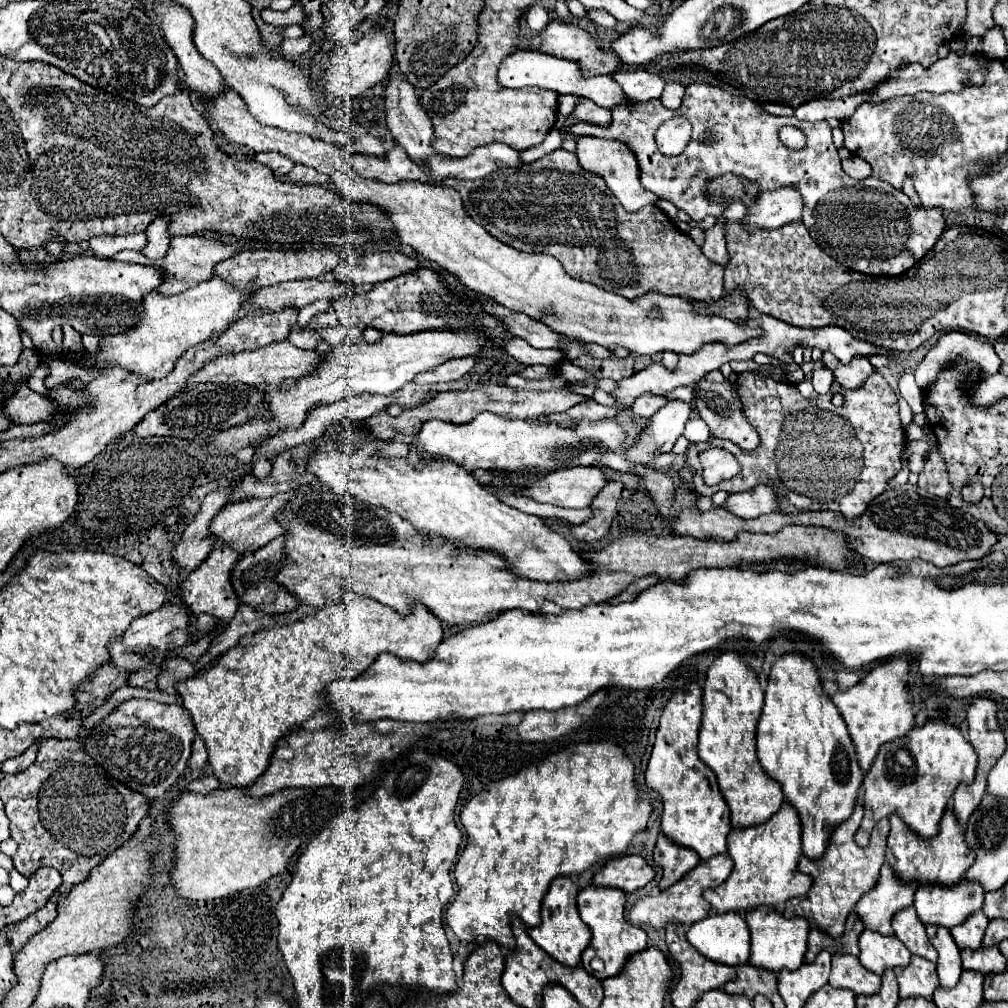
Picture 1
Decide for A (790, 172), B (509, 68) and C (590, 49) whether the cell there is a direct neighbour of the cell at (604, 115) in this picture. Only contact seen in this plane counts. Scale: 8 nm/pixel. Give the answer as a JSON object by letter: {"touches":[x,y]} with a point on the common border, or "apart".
{"A":{"touches":[596,124]},"B":{"touches":[594,102]},"C":"apart"}

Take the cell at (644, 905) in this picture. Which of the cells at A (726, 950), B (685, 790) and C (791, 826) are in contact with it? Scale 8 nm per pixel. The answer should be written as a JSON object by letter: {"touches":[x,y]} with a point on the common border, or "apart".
{"A":{"touches":[699,920]},"B":{"touches":[713,855]},"C":{"touches":[718,884]}}

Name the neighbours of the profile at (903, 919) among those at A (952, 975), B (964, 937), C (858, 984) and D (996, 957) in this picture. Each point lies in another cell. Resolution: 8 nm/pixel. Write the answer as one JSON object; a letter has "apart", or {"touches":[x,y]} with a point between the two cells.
{"A":{"touches":[931,943]},"B":"apart","C":"apart","D":"apart"}

